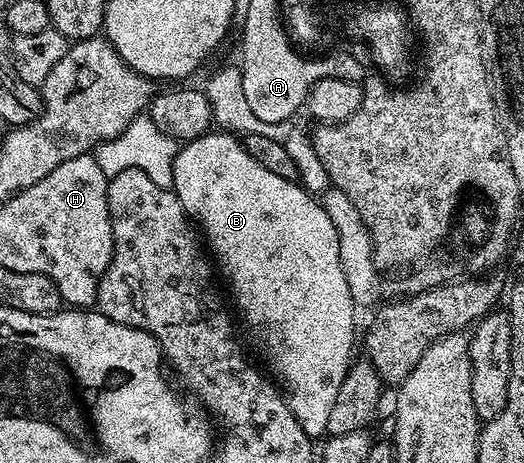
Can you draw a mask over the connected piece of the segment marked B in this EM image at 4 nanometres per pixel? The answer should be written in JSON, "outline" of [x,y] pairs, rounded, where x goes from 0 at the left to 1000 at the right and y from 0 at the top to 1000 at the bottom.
{"outline":[[[435,283],[395,285],[340,320],[326,408],[353,449],[353,462],[380,495],[384,484],[382,501],[387,512],[391,501],[389,518],[395,529],[399,518],[405,553],[410,564],[414,553],[412,570],[418,581],[422,570],[445,622],[452,667],[477,724],[506,760],[515,793],[529,803],[527,821],[540,834],[540,855],[563,905],[571,905],[571,922],[586,931],[592,948],[618,946],[632,877],[647,853],[647,836],[655,836],[655,819],[676,769],[677,661],[647,559],[647,508],[639,482],[632,482],[611,432],[588,417],[580,400],[532,387],[532,378],[510,369],[510,361],[489,348],[468,324],[466,311]]]}

